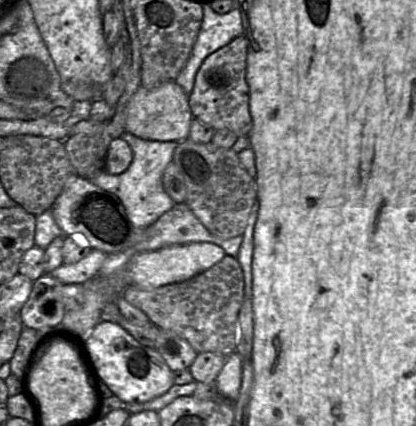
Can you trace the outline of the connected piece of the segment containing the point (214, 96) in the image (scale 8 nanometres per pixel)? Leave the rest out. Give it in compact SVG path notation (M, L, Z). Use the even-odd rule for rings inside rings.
M244 34L208 55L199 67L189 106L194 119L214 130L228 129L238 137L248 137L252 128L249 87L246 82L247 38Z

